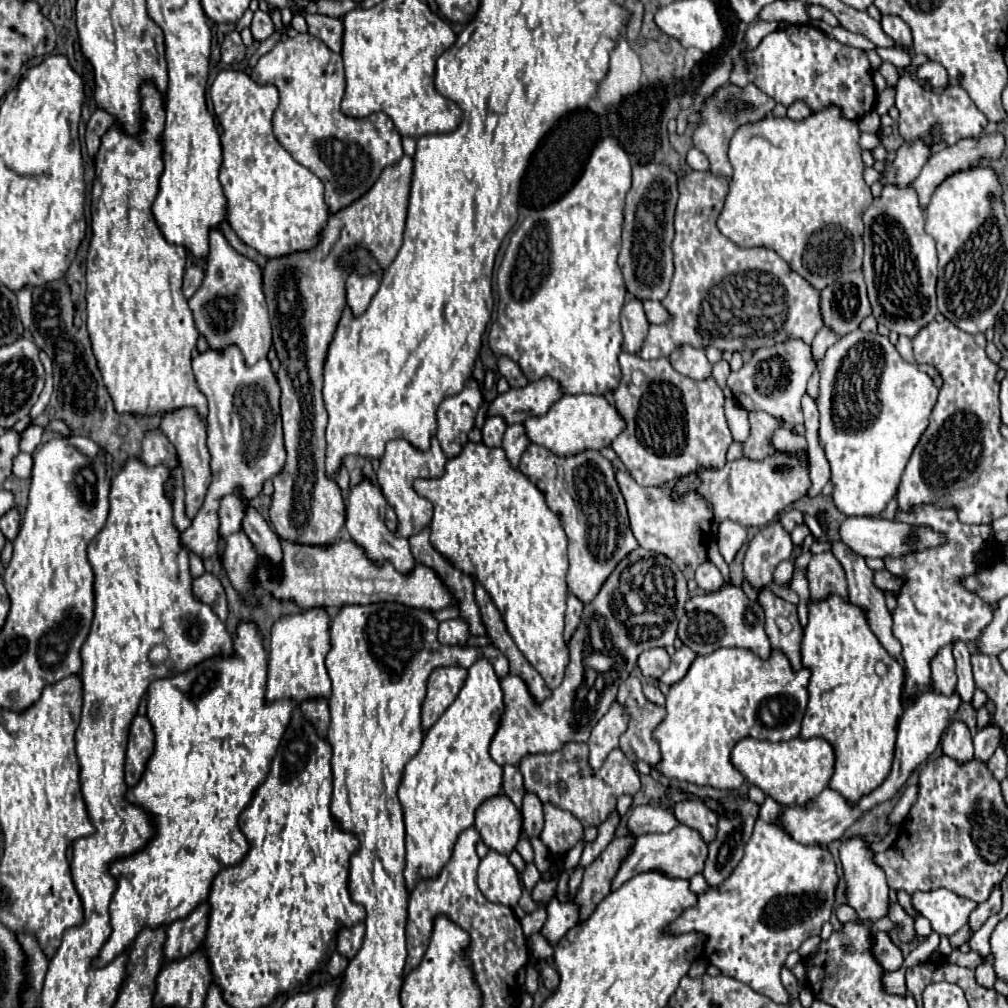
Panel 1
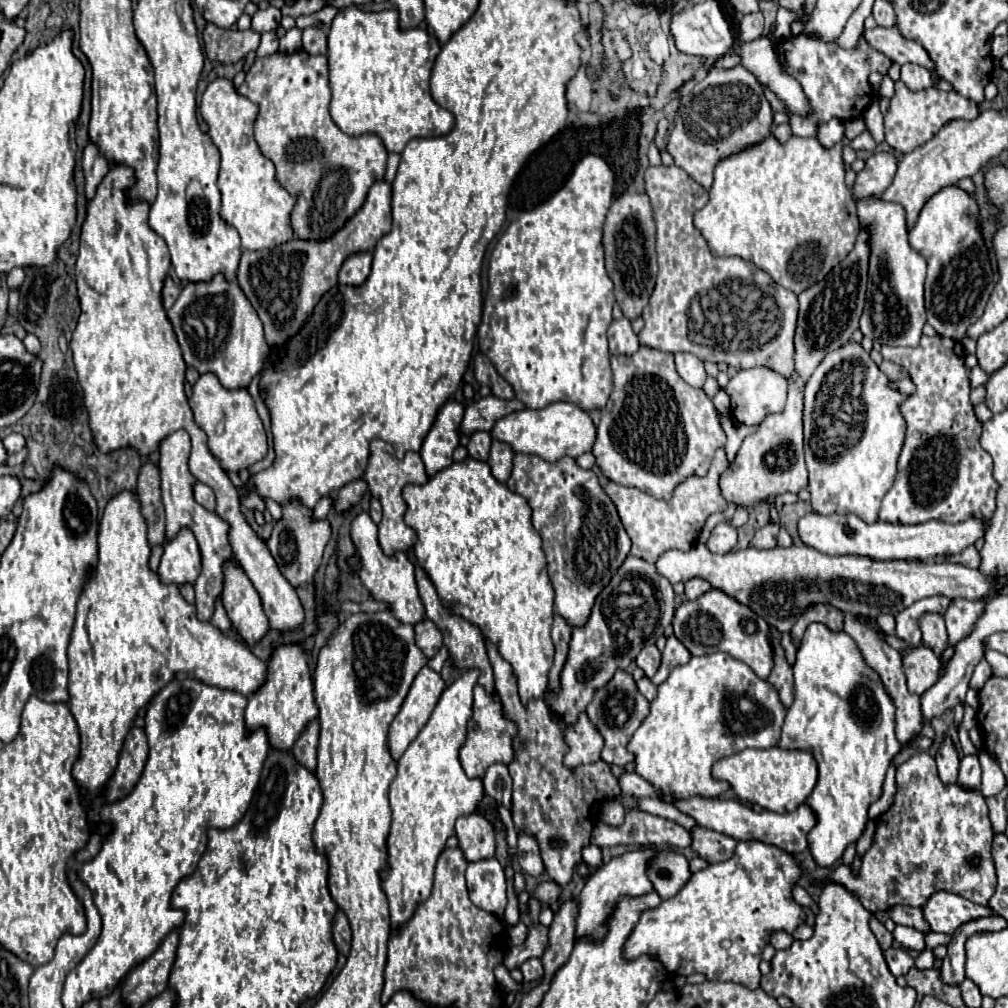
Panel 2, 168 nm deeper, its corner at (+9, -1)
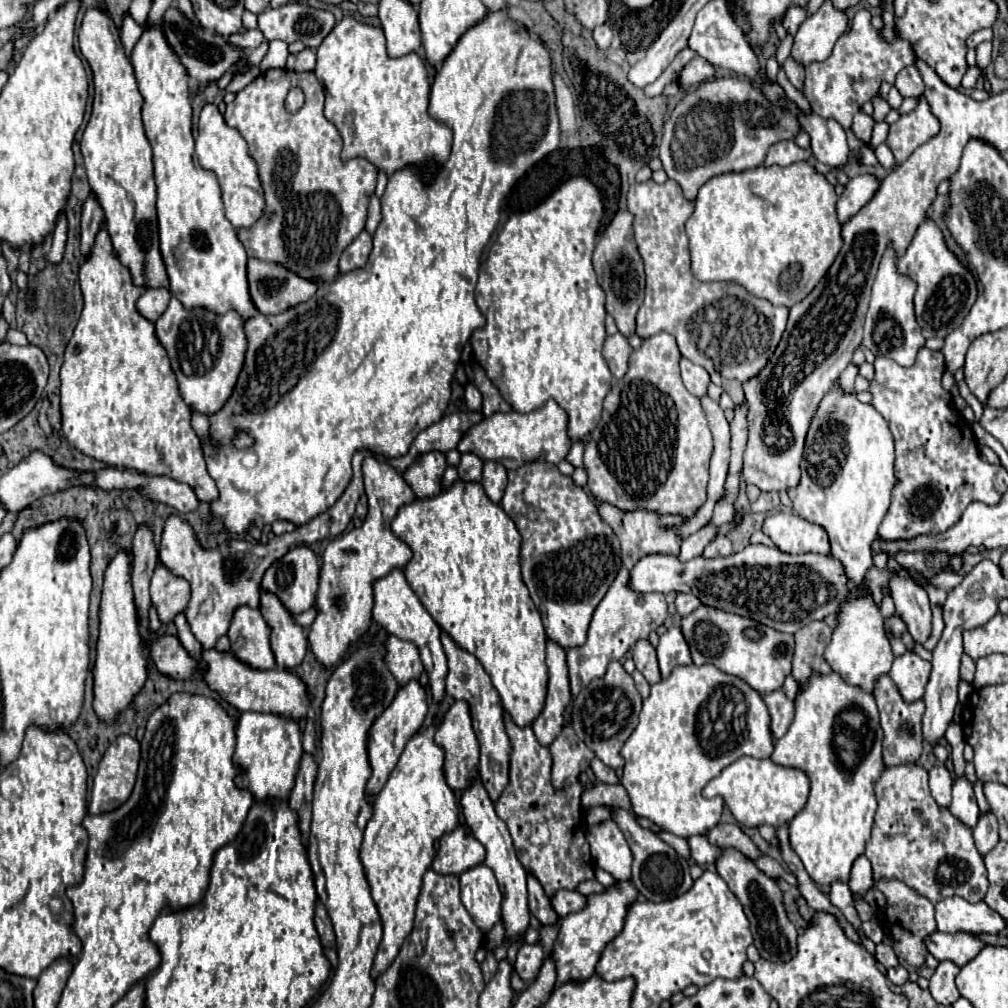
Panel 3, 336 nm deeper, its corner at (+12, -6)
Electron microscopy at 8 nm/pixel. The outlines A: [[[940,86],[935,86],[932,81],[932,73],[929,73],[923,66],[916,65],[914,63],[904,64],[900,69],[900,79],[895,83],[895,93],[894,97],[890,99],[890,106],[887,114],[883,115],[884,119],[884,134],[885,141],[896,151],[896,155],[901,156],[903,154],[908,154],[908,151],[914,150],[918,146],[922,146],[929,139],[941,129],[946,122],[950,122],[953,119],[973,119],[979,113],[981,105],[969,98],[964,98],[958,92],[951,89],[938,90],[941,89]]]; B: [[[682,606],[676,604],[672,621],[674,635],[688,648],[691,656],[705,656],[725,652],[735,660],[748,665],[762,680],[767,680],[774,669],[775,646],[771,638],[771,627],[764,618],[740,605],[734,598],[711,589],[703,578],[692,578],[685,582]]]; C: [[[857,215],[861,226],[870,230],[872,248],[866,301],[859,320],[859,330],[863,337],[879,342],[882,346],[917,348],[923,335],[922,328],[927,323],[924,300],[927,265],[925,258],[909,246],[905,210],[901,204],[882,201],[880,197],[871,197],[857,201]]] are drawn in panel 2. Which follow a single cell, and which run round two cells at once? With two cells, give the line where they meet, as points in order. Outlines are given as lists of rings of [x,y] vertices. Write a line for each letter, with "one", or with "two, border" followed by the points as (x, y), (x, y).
A: two, border (898, 79), (911, 91), (934, 86)
B: two, border (711, 589), (702, 593), (695, 600), (684, 599)
C: one

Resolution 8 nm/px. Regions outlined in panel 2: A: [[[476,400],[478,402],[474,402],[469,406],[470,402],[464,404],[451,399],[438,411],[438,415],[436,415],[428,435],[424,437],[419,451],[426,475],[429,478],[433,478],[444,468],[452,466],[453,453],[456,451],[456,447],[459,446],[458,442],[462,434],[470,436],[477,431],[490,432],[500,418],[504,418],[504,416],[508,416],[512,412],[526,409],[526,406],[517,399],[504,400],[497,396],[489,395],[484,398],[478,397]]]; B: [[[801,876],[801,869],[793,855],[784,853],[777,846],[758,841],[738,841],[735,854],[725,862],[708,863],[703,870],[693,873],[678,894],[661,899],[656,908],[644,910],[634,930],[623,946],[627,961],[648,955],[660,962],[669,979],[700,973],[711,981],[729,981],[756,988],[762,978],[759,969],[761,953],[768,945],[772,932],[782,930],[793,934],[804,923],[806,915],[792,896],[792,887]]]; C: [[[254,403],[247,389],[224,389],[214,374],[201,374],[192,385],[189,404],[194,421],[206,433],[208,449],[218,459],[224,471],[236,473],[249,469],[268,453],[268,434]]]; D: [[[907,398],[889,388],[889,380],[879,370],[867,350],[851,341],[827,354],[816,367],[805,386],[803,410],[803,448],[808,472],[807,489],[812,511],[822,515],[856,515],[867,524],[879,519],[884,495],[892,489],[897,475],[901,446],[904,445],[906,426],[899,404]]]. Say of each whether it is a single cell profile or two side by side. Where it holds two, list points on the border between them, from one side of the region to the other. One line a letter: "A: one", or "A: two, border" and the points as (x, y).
A: two, border (465, 404), (460, 417), (460, 423), (456, 428), (460, 435)
B: one
C: one
D: one

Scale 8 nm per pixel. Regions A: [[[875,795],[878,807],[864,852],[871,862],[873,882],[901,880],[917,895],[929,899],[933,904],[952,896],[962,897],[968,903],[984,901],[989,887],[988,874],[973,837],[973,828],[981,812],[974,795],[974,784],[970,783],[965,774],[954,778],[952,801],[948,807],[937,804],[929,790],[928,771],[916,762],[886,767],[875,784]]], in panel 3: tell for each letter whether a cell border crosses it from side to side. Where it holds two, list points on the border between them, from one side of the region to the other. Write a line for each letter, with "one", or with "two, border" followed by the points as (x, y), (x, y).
A: two, border (948, 807), (953, 814), (972, 828)

